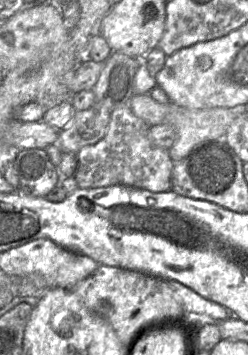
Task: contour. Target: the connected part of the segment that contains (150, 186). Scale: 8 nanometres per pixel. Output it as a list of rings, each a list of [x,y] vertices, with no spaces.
[[[129,103],[115,107],[103,138],[95,144],[83,147],[75,154],[77,170],[73,176],[78,186],[100,188],[125,185],[152,192],[170,190],[174,162],[169,155],[169,149],[157,147],[151,142],[150,127],[132,112]]]

